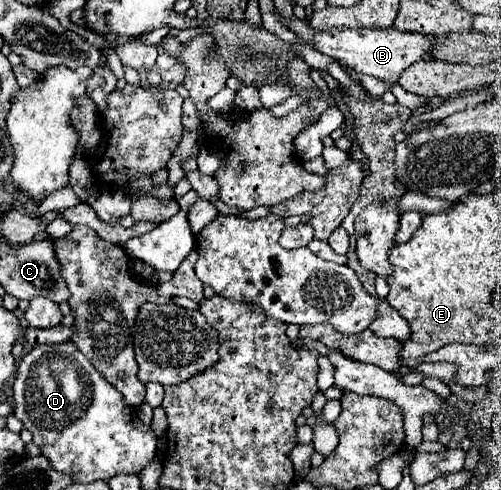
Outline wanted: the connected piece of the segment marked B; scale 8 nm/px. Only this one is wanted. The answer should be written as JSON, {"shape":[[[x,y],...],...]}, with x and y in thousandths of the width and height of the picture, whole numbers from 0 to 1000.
{"shape":[[[559,37],[583,65],[591,65],[595,73],[603,73],[607,82],[619,82],[627,90],[627,98],[659,118],[683,122],[687,131],[695,131],[699,139],[707,139],[711,147],[747,155],[762,167],[778,171],[782,192],[794,200],[794,208],[818,224],[850,224],[850,212],[858,208],[858,200],[846,196],[830,196],[818,192],[810,184],[802,184],[802,176],[794,176],[794,159],[802,151],[802,143],[810,143],[810,135],[822,135],[826,127],[842,122],[846,110],[858,102],[862,82],[854,73],[842,69],[822,69],[822,65],[798,65],[790,57],[774,57],[774,61],[695,61],[695,57],[663,57],[651,65],[627,65],[611,41],[599,37]]]}

